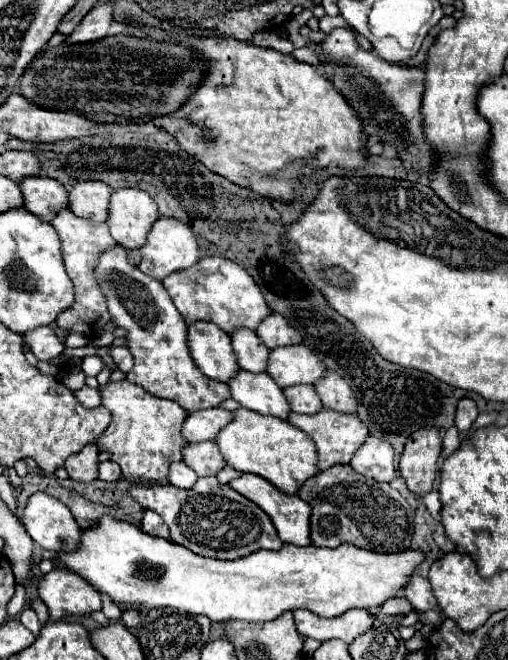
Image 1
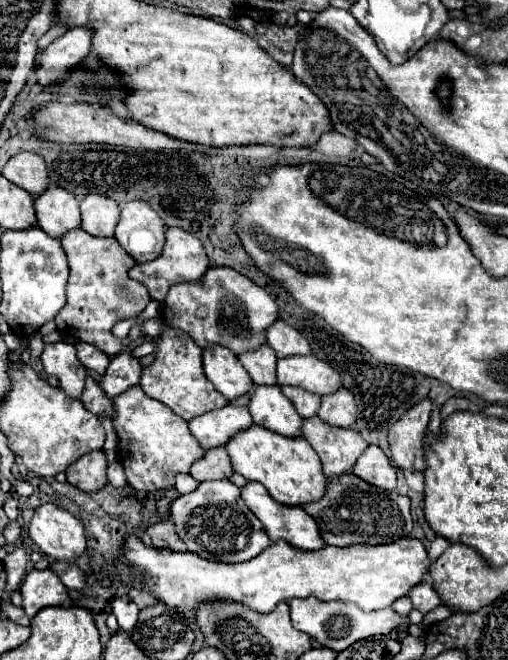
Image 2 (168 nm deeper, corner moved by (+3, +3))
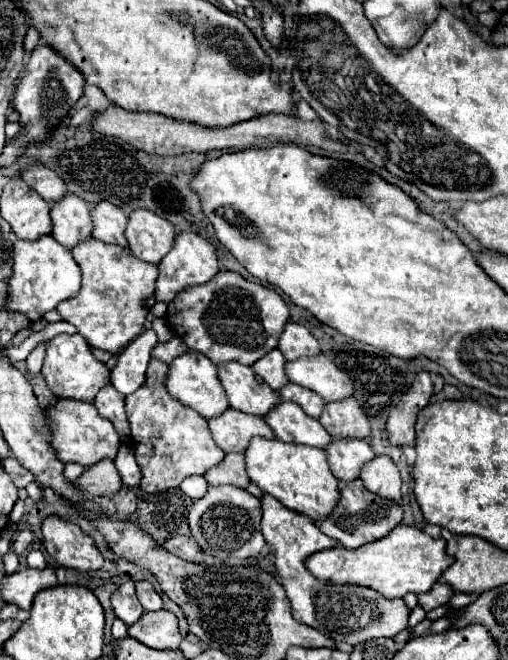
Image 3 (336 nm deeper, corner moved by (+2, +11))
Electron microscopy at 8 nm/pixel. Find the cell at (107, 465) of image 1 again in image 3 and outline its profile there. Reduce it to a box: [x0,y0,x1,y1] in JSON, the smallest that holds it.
[114,444,140,488]

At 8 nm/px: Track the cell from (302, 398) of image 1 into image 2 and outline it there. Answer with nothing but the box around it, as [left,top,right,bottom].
[281,386,321,418]

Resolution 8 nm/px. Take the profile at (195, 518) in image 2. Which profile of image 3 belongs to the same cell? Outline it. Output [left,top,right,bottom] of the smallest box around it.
[188,486,266,562]

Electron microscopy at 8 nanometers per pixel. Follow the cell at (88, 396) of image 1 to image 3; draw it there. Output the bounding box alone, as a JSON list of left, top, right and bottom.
[94,386,130,438]

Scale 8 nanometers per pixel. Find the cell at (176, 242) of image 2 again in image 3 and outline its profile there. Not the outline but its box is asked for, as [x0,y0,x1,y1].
[154,232,222,302]

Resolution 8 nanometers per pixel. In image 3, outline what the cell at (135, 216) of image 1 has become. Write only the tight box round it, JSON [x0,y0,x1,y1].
[126,210,176,264]

